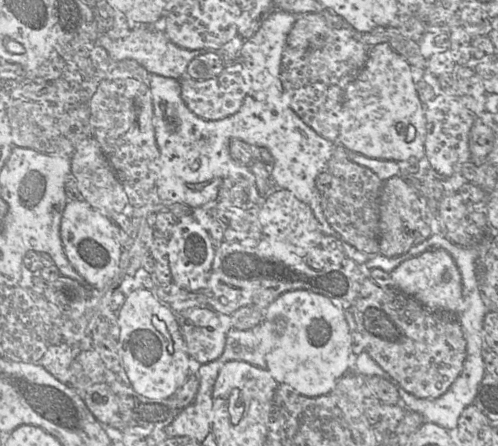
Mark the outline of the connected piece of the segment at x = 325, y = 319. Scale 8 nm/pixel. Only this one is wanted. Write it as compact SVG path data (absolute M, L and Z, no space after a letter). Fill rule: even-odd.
M303 289L284 292L265 309L259 325L262 328L266 369L278 384L288 385L307 397L318 397L330 394L337 381L349 372L351 331L344 309L328 297Z

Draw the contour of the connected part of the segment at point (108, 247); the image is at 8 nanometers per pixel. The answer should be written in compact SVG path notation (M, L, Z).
M68 201L60 223L60 237L71 265L92 288L104 288L118 273L119 233L109 219L87 201Z

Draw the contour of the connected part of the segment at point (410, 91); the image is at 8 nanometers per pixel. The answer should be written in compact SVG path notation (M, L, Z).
M379 43L369 49L366 62L357 75L347 85L342 103L341 111L341 125L340 132L337 138L337 145L342 147L351 161L369 168L372 170L382 181L387 181L389 178L399 176L408 184L415 184L417 178L416 173L408 172L404 169L404 164L409 164L413 160L418 160L420 168L420 159L425 156L425 136L426 136L426 119L424 116L424 104L420 101L414 83L414 69L407 62L407 60L398 54L389 43Z

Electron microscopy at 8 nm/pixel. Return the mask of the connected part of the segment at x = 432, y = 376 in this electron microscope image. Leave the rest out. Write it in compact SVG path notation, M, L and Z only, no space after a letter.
M370 271L368 276L365 277L362 287L358 292L352 305L348 308L355 319L356 329L362 335L364 339L364 349L372 357L372 359L385 371L391 378L401 386L405 391L418 398L438 398L443 395L453 384L456 378L459 376L463 369L465 357L466 357L466 340L462 327L458 321L458 317L455 314L443 314L438 310L430 310L423 306L420 302L411 296L404 294L402 291L395 287L388 287L387 285L380 285L370 277Z

